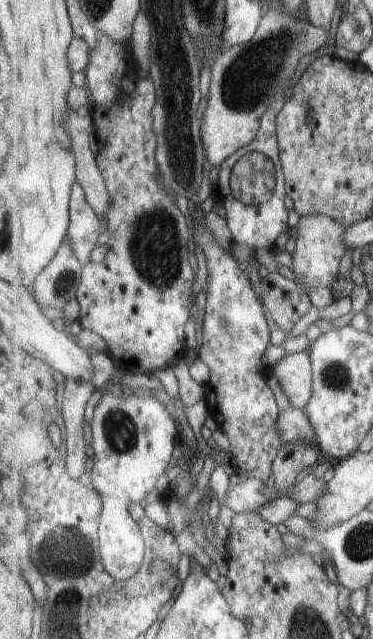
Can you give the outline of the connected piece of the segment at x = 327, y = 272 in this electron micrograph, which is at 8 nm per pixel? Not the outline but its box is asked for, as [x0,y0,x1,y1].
[294,214,348,287]

